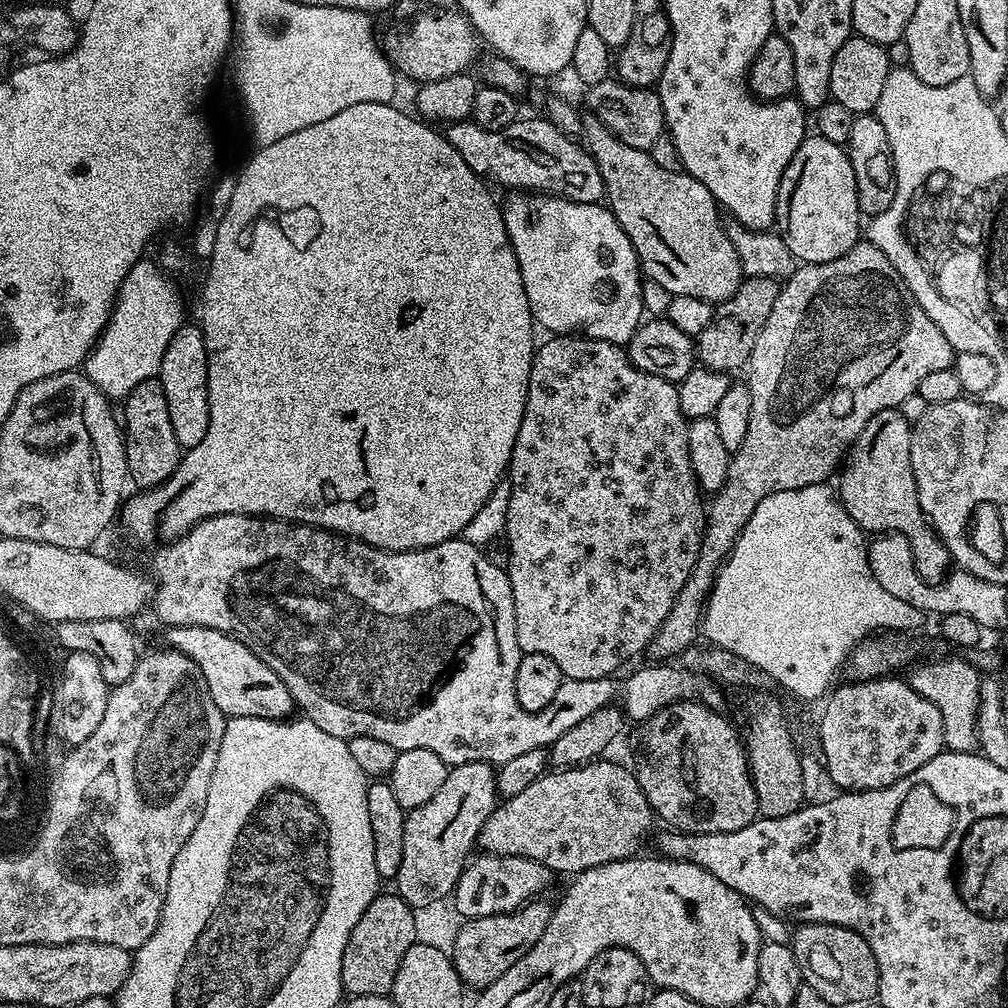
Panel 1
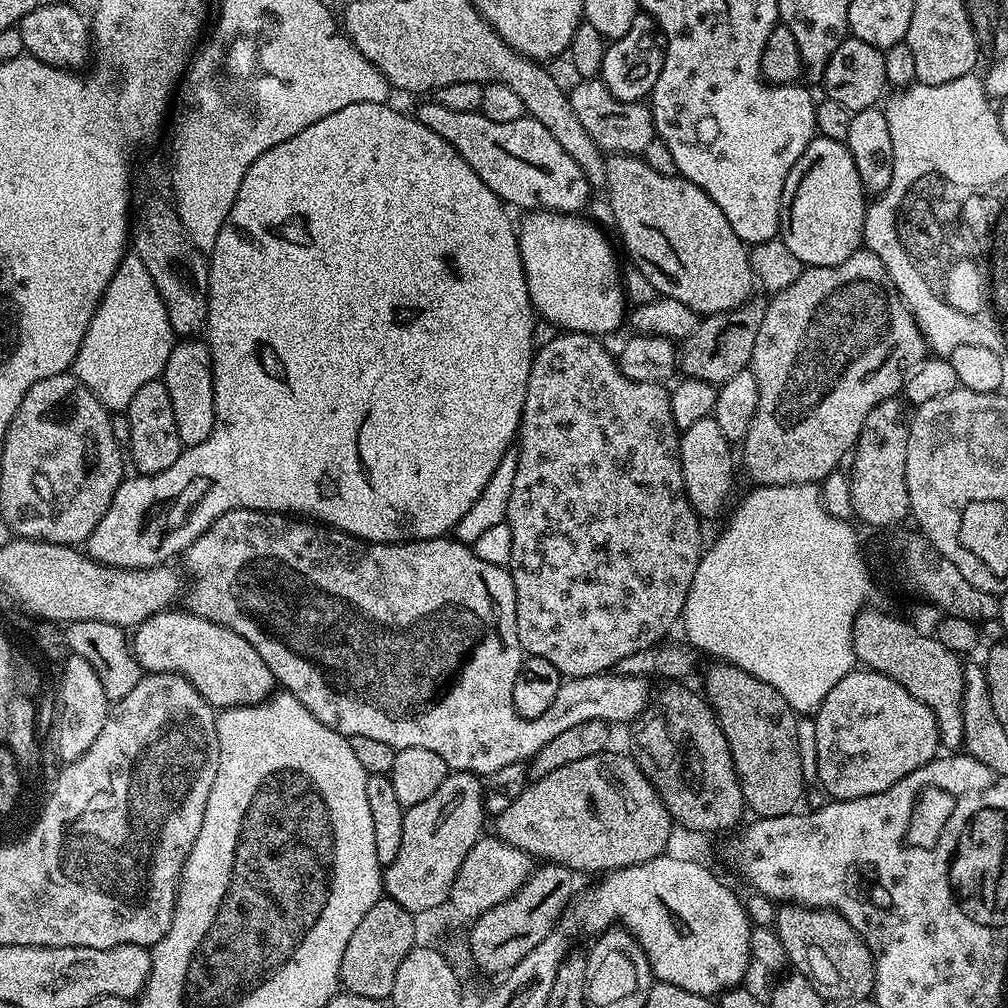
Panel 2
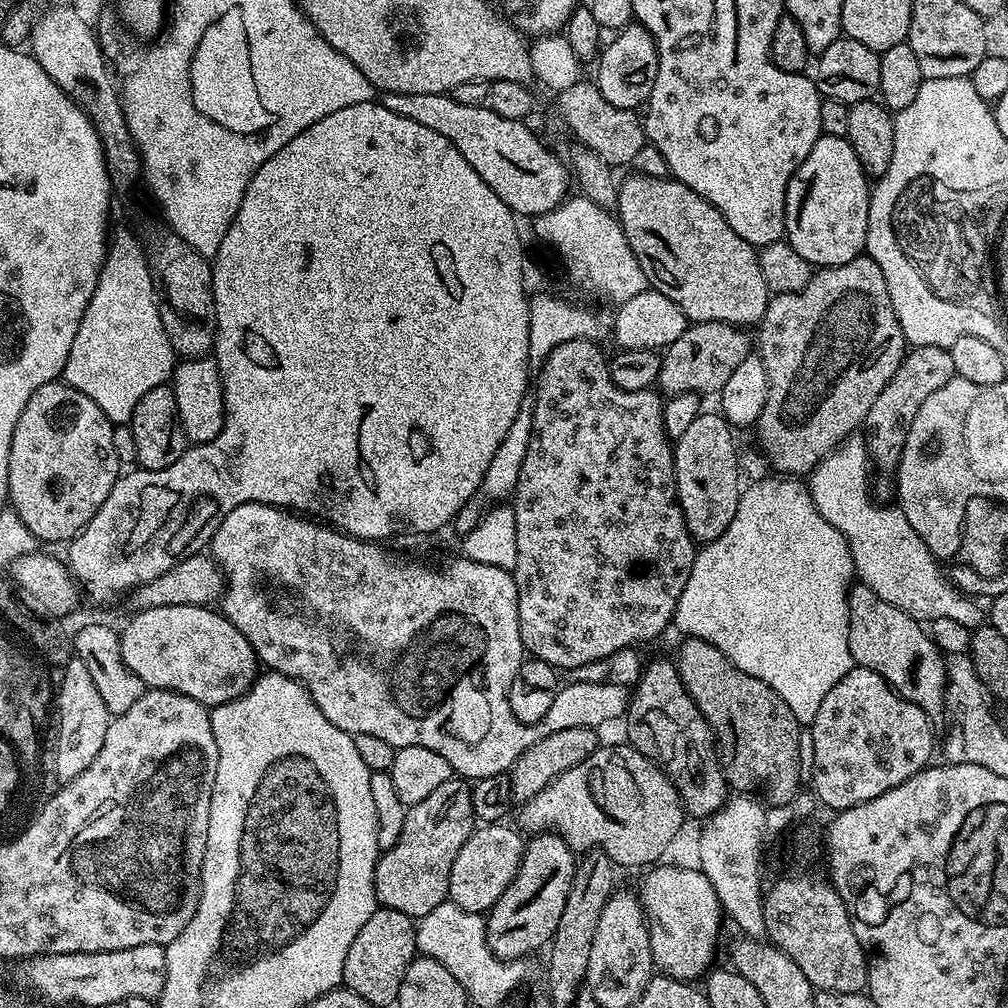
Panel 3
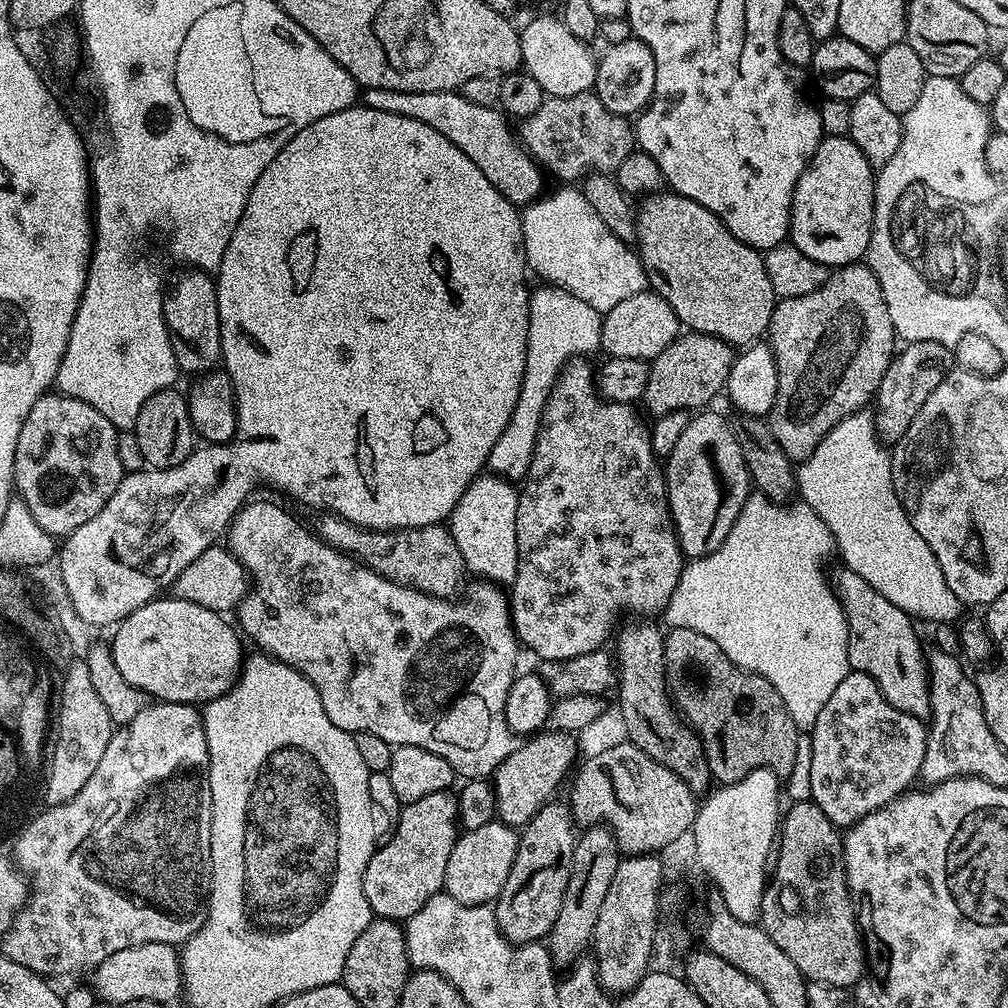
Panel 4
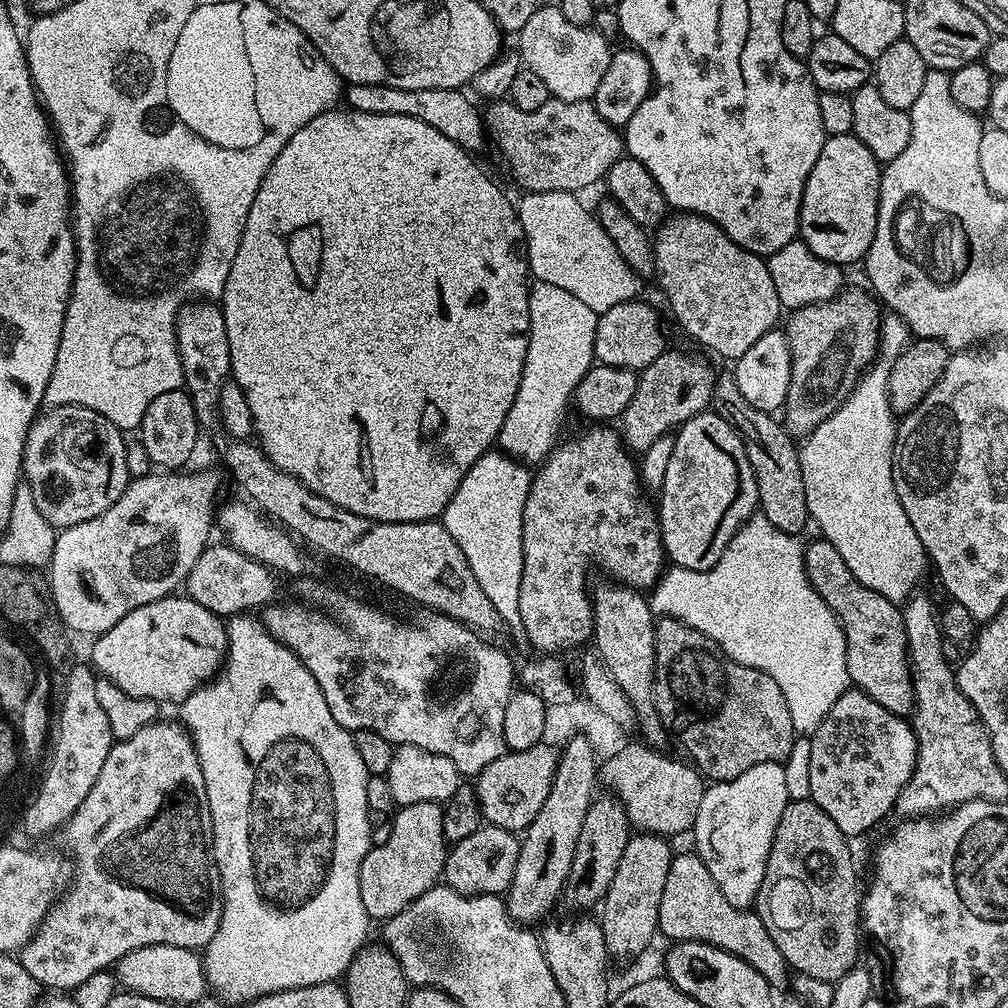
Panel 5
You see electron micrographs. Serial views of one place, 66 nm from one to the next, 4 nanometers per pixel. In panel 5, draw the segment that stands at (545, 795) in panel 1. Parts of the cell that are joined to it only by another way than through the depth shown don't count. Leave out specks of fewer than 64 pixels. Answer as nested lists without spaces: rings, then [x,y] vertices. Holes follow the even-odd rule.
[[[628,742],[619,754],[605,759],[599,765],[598,780],[619,800],[633,829],[665,838],[680,836],[693,827],[706,789],[705,777],[691,763],[663,756],[640,742]]]

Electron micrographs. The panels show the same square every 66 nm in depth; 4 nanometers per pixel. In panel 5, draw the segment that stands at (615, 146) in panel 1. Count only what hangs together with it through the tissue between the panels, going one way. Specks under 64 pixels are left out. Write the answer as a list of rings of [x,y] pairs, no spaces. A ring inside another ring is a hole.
[[[672,214],[654,232],[652,253],[656,259],[657,277],[661,276],[660,288],[672,307],[672,316],[688,336],[693,336],[704,348],[725,356],[735,362],[762,338],[762,334],[773,331],[782,315],[778,294],[770,278],[768,261],[750,250],[738,246],[714,222],[704,216]]]

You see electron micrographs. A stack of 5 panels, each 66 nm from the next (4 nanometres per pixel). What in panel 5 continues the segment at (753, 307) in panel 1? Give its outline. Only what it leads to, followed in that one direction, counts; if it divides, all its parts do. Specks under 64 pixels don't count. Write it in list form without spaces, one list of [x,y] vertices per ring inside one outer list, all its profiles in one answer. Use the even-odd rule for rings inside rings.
[[[665,350],[639,373],[634,398],[622,417],[622,439],[633,453],[642,454],[659,436],[667,436],[712,403],[716,376],[700,360]]]

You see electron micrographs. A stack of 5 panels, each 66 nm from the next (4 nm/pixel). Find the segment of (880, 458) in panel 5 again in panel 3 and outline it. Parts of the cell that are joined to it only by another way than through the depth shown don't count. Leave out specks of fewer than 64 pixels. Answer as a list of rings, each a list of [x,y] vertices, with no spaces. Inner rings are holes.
[[[853,434],[811,472],[807,481],[808,490],[814,498],[814,506],[818,506],[818,514],[822,514],[822,518],[826,518],[826,522],[830,522],[830,526],[834,526],[846,538],[855,575],[863,584],[870,586],[870,590],[874,590],[878,598],[898,606],[898,610],[906,610],[906,614],[910,614],[915,620],[931,622],[938,618],[954,618],[954,622],[962,622],[962,626],[969,630],[979,628],[986,620],[985,609],[983,612],[976,605],[979,603],[975,599],[957,590],[945,575],[943,577],[940,574],[941,565],[926,546],[926,542],[918,538],[914,526],[906,522],[906,514],[902,514],[898,506],[883,508],[872,501],[872,496],[868,493],[868,472],[870,473],[868,448],[859,435]]]

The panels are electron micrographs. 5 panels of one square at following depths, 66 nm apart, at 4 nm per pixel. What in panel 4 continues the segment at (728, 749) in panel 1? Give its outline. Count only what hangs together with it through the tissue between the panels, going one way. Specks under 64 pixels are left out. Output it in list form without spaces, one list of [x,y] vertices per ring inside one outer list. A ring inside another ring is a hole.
[[[652,622],[628,623],[632,624],[625,623],[614,636],[614,659],[618,673],[618,693],[620,692],[618,711],[625,720],[627,743],[638,746],[638,750],[666,766],[666,770],[674,770],[674,774],[678,774],[678,778],[682,778],[682,782],[686,782],[692,792],[707,793],[712,775],[708,769],[704,747],[700,737],[676,711],[672,697],[668,695],[668,683],[664,677],[665,633],[659,632]]]

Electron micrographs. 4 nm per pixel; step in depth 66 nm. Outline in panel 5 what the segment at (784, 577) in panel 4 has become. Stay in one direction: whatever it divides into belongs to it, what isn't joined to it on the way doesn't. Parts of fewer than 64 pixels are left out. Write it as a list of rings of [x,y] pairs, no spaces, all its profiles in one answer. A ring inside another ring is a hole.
[[[753,514],[740,527],[738,534],[730,542],[730,546],[726,546],[722,558],[718,558],[718,562],[714,567],[705,572],[695,572],[694,570],[686,570],[675,566],[669,567],[657,580],[656,587],[651,589],[647,601],[657,617],[677,620],[702,634],[706,634],[706,638],[710,638],[715,642],[734,662],[770,674],[770,678],[774,678],[774,682],[778,682],[778,690],[782,690],[782,698],[786,698],[786,706],[790,706],[790,718],[794,722],[797,733],[811,734],[818,730],[818,726],[822,726],[822,718],[826,718],[826,714],[830,714],[830,706],[834,706],[834,702],[838,702],[838,698],[842,698],[842,694],[848,691],[850,681],[846,670],[846,638],[844,637],[844,631],[840,621],[830,610],[830,606],[826,606],[826,602],[822,602],[822,598],[816,593],[814,586],[807,580],[807,574],[804,573],[805,545],[796,540],[799,539],[793,533],[778,530],[778,526],[774,526],[764,515]]]

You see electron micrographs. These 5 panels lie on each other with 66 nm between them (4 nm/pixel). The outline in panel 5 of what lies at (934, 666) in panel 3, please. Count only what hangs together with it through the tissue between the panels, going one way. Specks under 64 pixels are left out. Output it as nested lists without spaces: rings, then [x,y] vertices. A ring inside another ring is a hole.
[[[815,538],[804,547],[804,573],[817,594],[840,621],[846,638],[848,679],[878,706],[907,717],[916,705],[912,672],[908,669],[908,643],[901,605],[862,586],[829,540]]]

